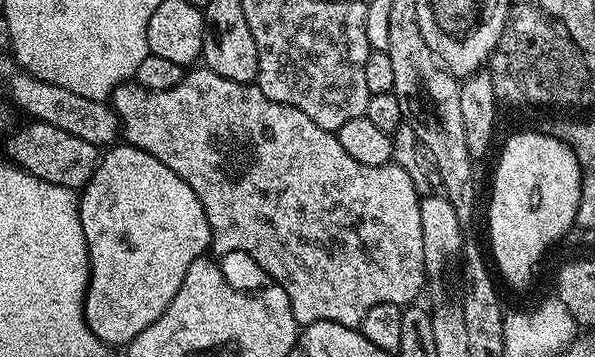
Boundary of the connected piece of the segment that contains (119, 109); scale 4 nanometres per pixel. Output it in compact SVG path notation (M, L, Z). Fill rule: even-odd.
M198 66L190 71L187 71L185 75L183 75L182 81L176 86L172 86L172 90L148 90L144 86L140 86L137 82L121 84L113 94L112 107L115 114L118 115L120 132L124 137L125 143L136 146L148 154L152 154L152 158L160 158L160 162L164 162L164 166L168 166L168 170L172 170L172 174L180 174L180 178L184 178L184 182L188 182L188 186L192 186L196 198L200 198L200 206L204 206L204 214L208 218L208 226L210 227L210 248L212 249L213 255L218 257L226 256L229 252L243 252L248 259L255 260L255 262L270 275L269 279L273 281L273 283L279 284L284 290L284 294L288 294L288 302L292 306L292 314L300 326L314 324L317 320L323 320L324 322L336 322L340 326L348 326L349 328L357 329L362 323L364 314L368 314L368 310L372 310L372 306L380 306L381 304L396 304L399 306L413 305L415 301L417 301L414 299L421 294L422 287L428 283L428 277L426 274L426 267L424 266L424 234L420 227L420 193L413 184L413 180L408 172L400 167L400 165L393 162L380 166L364 166L364 162L356 162L356 158L350 157L349 154L345 152L344 146L340 146L340 142L335 133L324 130L320 126L316 126L316 122L312 122L312 118L308 118L308 114L304 114L304 110L296 110L296 106L288 106L280 102L272 102L272 98L264 98L264 94L258 89L257 83L251 82L245 84L244 82L236 82L232 78L220 78L220 74L216 74L211 68L205 66Z

